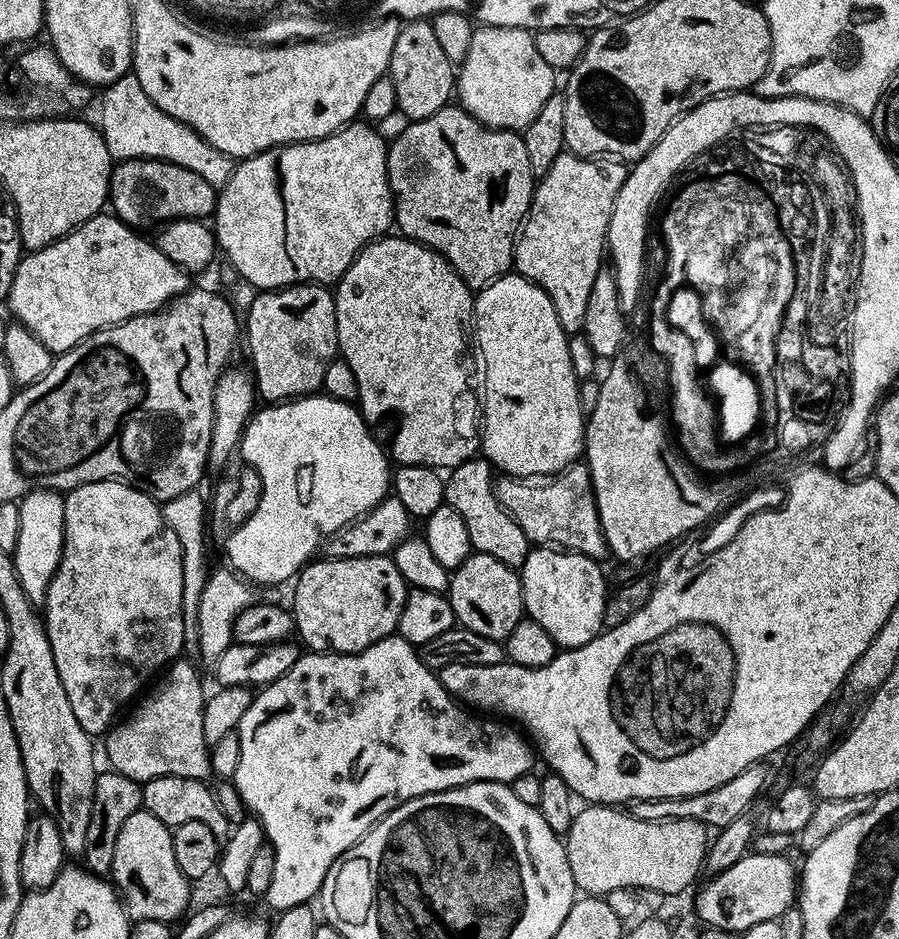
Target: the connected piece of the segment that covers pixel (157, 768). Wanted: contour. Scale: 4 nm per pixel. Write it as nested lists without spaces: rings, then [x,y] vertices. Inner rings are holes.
[[[180,658],[167,672],[168,680],[162,681],[156,692],[148,697],[145,695],[135,705],[136,713],[125,724],[117,723],[107,733],[108,741],[104,748],[112,763],[109,764],[111,771],[120,772],[137,782],[153,780],[156,776],[185,776],[207,781],[208,775],[214,772],[214,766],[212,770],[212,760],[208,757],[210,745],[204,740],[203,730],[198,726],[198,710],[203,709],[205,700],[201,677],[196,677],[197,665]]]

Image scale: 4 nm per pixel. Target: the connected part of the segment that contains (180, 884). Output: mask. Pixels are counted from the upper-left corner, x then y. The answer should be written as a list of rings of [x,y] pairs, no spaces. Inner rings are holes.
[[[141,810],[126,818],[114,846],[114,862],[110,876],[124,902],[124,909],[133,921],[176,922],[189,911],[190,882],[182,874],[182,870],[178,870],[178,861],[174,859],[172,829],[158,822],[154,814]]]

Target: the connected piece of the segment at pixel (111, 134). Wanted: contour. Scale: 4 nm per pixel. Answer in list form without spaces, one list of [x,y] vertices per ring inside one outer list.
[[[129,72],[105,87],[102,100],[100,129],[113,159],[130,162],[137,159],[163,160],[178,165],[205,178],[212,188],[223,188],[235,168],[233,157],[222,154],[216,147],[205,142],[188,124],[162,111],[150,99],[135,73]]]

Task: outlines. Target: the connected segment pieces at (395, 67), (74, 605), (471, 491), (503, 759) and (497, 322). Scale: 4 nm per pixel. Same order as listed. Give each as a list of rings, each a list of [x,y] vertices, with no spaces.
[[[421,18],[401,23],[400,33],[394,42],[394,54],[390,54],[387,75],[391,76],[394,82],[396,106],[399,115],[405,116],[403,118],[405,121],[430,118],[430,114],[438,114],[438,110],[449,107],[451,100],[448,99],[453,99],[457,73],[454,71],[450,58],[446,58],[445,52],[442,51],[442,46],[427,19]]]
[[[99,480],[73,488],[64,496],[64,549],[58,570],[52,581],[48,583],[48,592],[42,601],[42,619],[44,629],[48,631],[50,650],[54,654],[54,666],[58,666],[58,678],[62,678],[62,690],[66,690],[66,698],[70,698],[70,710],[74,710],[74,718],[78,718],[78,726],[82,726],[82,730],[86,730],[89,736],[96,738],[99,737],[99,732],[107,733],[117,719],[116,711],[127,700],[135,701],[141,695],[140,687],[160,667],[163,669],[171,665],[181,655],[183,650],[182,592],[183,550],[179,544],[178,534],[164,520],[161,505],[153,500],[147,491],[122,480]]]
[[[473,458],[451,469],[444,480],[443,503],[462,514],[466,534],[470,534],[475,551],[490,554],[511,568],[519,569],[523,565],[530,551],[528,539],[526,534],[522,534],[522,526],[518,526],[518,522],[514,522],[514,518],[498,502],[494,491],[494,468],[487,459]]]
[[[393,634],[379,640],[377,644],[370,645],[366,650],[361,652],[313,652],[309,651],[307,654],[301,655],[300,659],[294,662],[294,666],[290,666],[290,670],[286,670],[286,674],[282,674],[282,678],[278,678],[273,684],[265,684],[253,695],[252,701],[250,702],[249,709],[246,710],[246,714],[243,714],[240,724],[238,727],[238,737],[240,740],[240,753],[238,754],[238,764],[236,773],[234,775],[234,783],[236,789],[240,792],[245,809],[263,826],[265,839],[267,843],[274,849],[275,864],[273,870],[272,880],[270,882],[269,889],[264,895],[264,900],[268,902],[269,906],[274,909],[274,912],[281,912],[286,909],[292,909],[295,904],[308,904],[312,899],[319,893],[320,886],[323,884],[326,874],[335,867],[335,864],[339,861],[340,857],[343,856],[357,840],[361,840],[373,826],[376,825],[376,821],[380,819],[382,813],[387,814],[393,812],[399,804],[405,804],[406,801],[412,800],[415,796],[425,796],[431,792],[445,792],[451,788],[462,788],[466,784],[478,784],[481,782],[491,782],[494,784],[506,784],[511,785],[514,778],[518,778],[522,774],[533,771],[534,765],[532,765],[532,756],[534,757],[534,748],[531,743],[519,731],[515,732],[513,725],[508,722],[501,722],[496,718],[484,718],[488,720],[479,720],[467,707],[461,706],[457,701],[448,693],[447,690],[442,686],[439,675],[433,669],[428,668],[425,664],[420,661],[417,649],[408,640],[403,640],[398,634]]]
[[[505,274],[490,281],[485,288],[475,293],[474,344],[475,347],[476,344],[480,347],[480,352],[484,355],[484,368],[488,371],[488,377],[484,380],[484,394],[482,390],[482,452],[501,473],[525,478],[533,474],[555,474],[564,471],[569,464],[577,463],[581,459],[584,450],[586,413],[579,402],[580,380],[578,375],[576,376],[575,366],[572,365],[572,352],[568,349],[568,340],[570,340],[569,333],[565,332],[564,327],[558,322],[558,314],[548,295],[526,277],[519,274]]]

